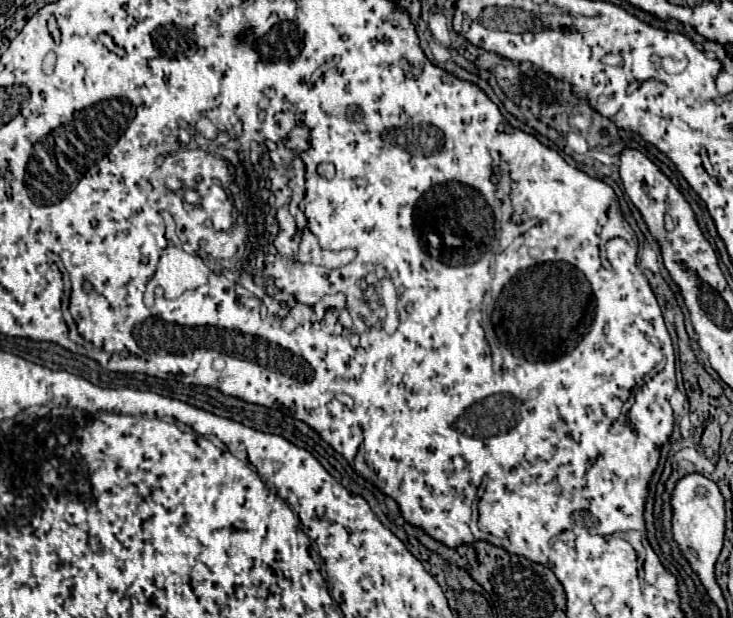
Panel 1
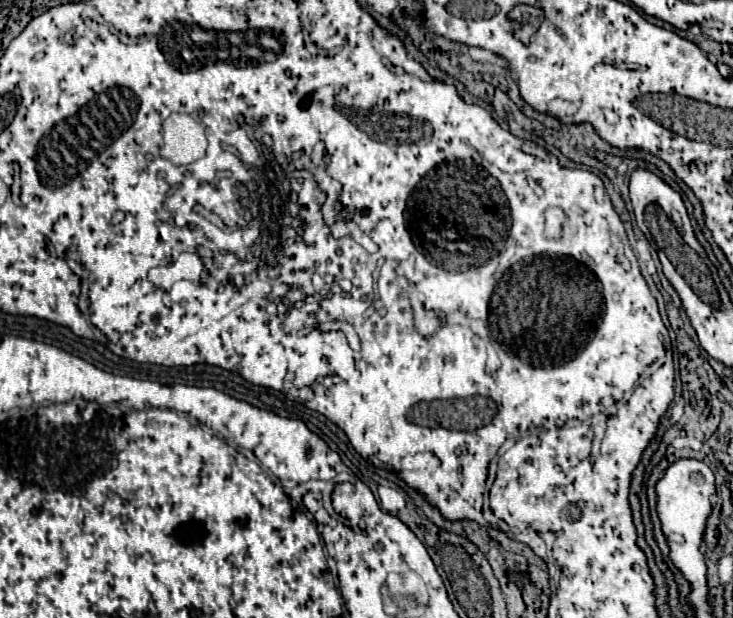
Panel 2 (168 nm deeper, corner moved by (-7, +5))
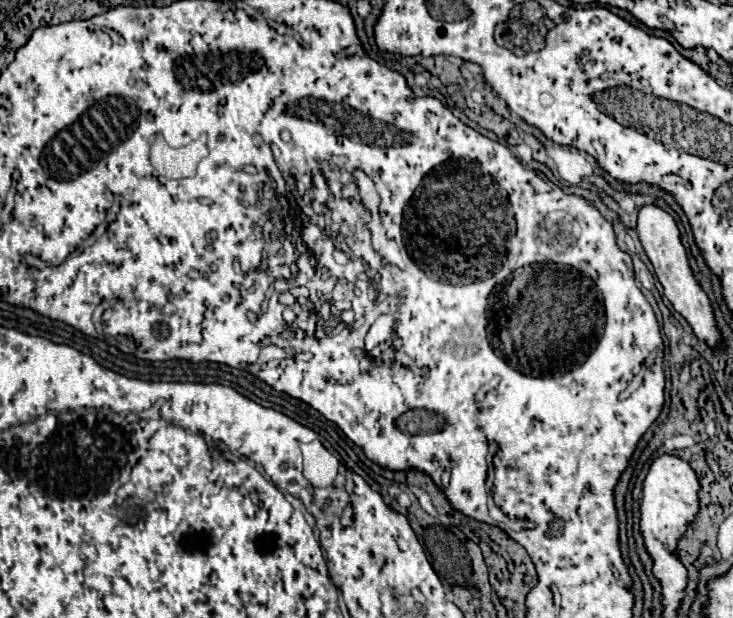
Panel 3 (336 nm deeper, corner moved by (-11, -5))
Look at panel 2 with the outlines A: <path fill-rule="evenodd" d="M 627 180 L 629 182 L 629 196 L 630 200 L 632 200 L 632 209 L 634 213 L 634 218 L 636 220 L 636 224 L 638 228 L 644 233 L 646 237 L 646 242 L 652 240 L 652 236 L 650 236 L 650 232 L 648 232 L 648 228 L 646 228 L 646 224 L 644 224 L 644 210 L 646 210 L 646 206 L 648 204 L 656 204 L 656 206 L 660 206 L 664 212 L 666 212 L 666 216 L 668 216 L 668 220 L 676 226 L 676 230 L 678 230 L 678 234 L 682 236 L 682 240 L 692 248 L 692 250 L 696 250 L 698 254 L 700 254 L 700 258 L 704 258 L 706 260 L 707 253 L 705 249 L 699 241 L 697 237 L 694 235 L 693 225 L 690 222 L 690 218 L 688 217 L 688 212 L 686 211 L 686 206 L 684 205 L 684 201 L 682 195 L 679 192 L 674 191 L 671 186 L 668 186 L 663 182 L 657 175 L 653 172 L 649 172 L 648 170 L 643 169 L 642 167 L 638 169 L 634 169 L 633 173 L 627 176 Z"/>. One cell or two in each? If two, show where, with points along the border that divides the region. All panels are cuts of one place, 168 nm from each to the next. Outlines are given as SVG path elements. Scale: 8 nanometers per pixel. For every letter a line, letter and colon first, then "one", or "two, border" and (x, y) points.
A: one

